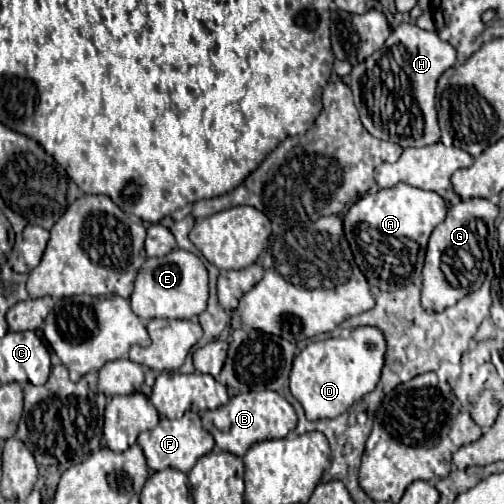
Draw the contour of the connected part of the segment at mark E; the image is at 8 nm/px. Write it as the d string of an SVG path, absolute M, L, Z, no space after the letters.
M174 248L160 258L148 258L138 272L130 304L134 314L148 322L152 318L182 318L190 320L206 310L209 297L209 276L198 256L192 252Z

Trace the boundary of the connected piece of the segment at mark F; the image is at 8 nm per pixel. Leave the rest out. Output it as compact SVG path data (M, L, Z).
M186 412L182 418L178 420L168 420L168 418L160 418L160 424L154 430L142 432L138 436L138 444L144 450L146 462L152 470L166 470L166 468L176 468L180 472L190 472L192 466L196 464L196 460L208 452L212 452L214 448L214 438L212 434L208 434L202 424L200 424L200 416L196 412Z

